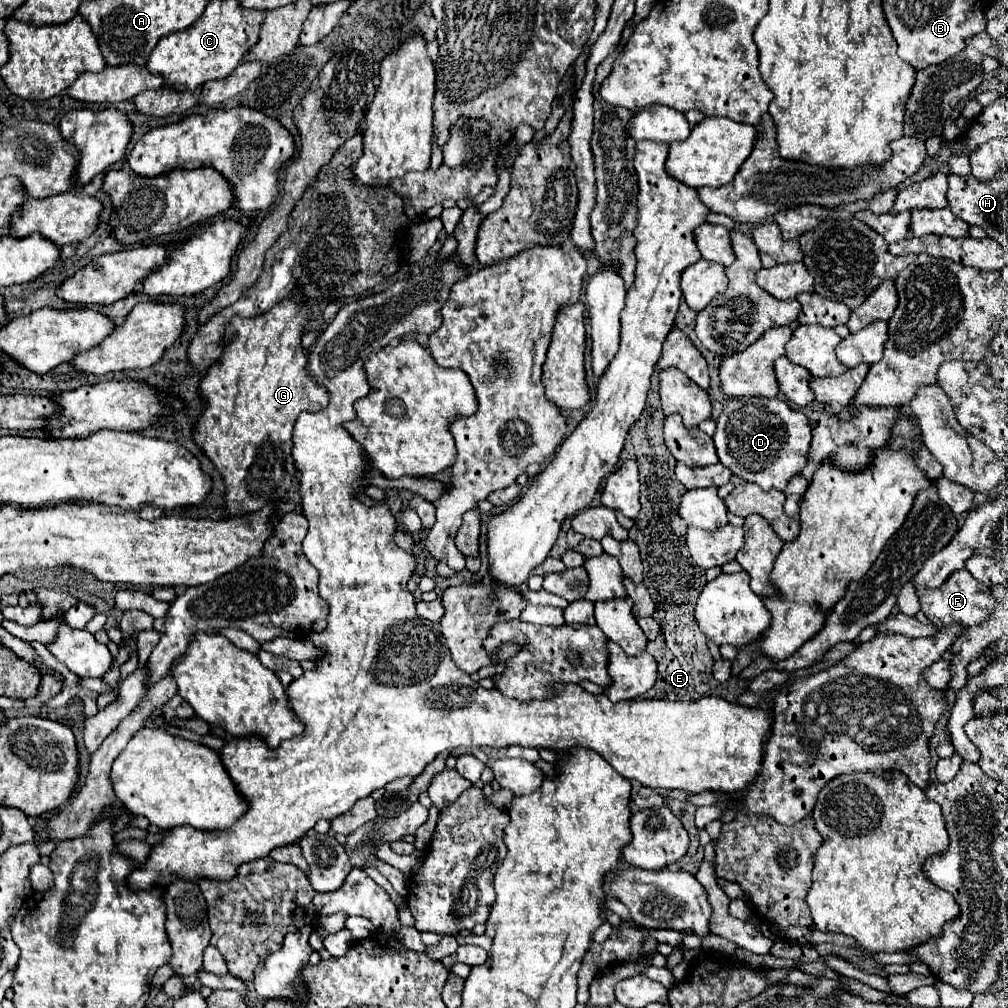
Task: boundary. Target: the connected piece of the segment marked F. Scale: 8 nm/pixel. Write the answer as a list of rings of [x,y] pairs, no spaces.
[[[959,569],[949,575],[949,581],[945,581],[941,587],[917,587],[917,597],[921,603],[921,611],[935,627],[945,627],[953,623],[961,623],[963,627],[981,625],[985,623],[985,619],[989,619],[989,615],[993,615],[995,607],[995,599],[993,595],[989,595],[989,587],[977,583],[965,569]]]

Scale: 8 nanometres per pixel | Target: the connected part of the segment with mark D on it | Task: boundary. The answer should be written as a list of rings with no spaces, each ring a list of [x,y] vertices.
[[[747,395],[747,397],[735,397],[731,399],[721,415],[717,417],[717,431],[713,435],[715,451],[719,461],[731,469],[733,475],[741,477],[743,481],[757,483],[761,489],[785,489],[789,479],[799,473],[807,465],[807,451],[811,443],[811,425],[805,413],[793,411],[785,399],[781,397],[761,397],[761,395]]]

